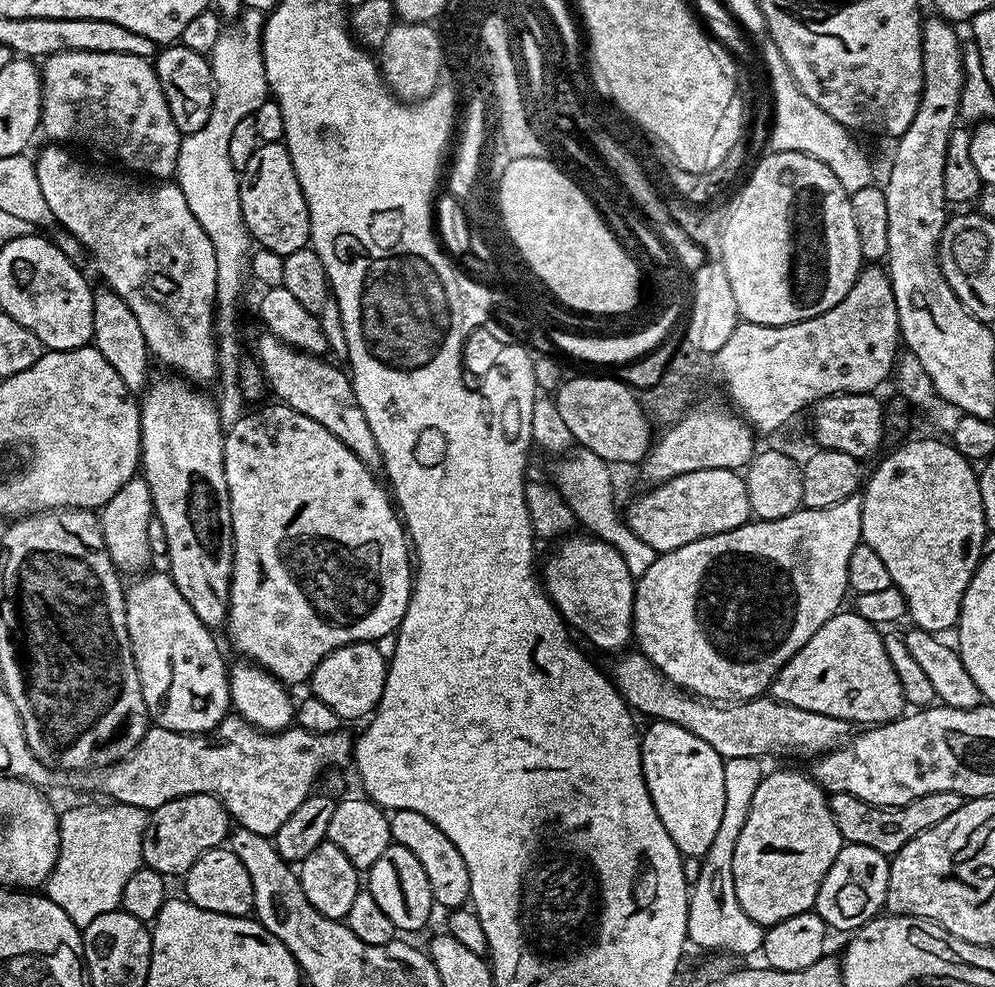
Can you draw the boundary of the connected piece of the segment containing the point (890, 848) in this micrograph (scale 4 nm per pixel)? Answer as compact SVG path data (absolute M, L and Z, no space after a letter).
M938 790L938 794L922 794L909 804L897 808L879 808L870 802L862 802L862 798L854 798L854 794L831 793L828 805L838 822L838 830L842 838L849 844L870 846L885 854L894 854L910 842L910 838L918 838L922 830L930 830L930 826L938 826L945 818L950 818L954 810L964 805L965 797L954 794L954 790Z

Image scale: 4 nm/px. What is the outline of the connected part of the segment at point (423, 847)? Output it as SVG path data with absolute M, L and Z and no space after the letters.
M395 809L388 817L388 825L392 843L406 846L406 850L410 850L410 854L422 862L422 870L426 870L426 878L430 882L433 901L439 907L441 904L444 910L465 907L470 900L470 870L466 870L466 861L462 854L458 854L458 846L454 846L454 842L450 842L450 838L446 838L446 834L442 834L434 822L430 822L430 818L414 810Z

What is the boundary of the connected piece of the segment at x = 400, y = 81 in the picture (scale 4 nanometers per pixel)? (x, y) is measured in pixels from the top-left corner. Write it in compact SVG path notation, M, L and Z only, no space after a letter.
M396 22L378 49L380 75L384 77L384 83L393 96L405 102L423 100L441 83L440 67L444 68L446 64L444 45L441 43L441 33L432 27L431 23Z

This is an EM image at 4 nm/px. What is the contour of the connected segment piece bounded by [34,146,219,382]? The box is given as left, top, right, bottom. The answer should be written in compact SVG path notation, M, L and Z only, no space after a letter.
M48 146L52 148L48 148L44 153L39 157L38 155L35 157L34 163L36 165L36 173L38 174L38 186L42 186L42 198L46 198L46 206L50 206L50 210L52 211L52 219L55 223L59 225L63 231L70 233L74 238L78 238L78 242L82 245L87 252L90 253L91 259L96 260L96 268L100 271L100 276L105 285L111 288L113 292L118 294L118 298L122 298L122 302L126 302L126 306L130 306L130 310L134 310L134 318L138 318L138 326L142 326L142 334L146 334L146 346L148 347L149 353L153 357L156 356L161 360L162 363L165 364L168 368L173 368L173 373L179 374L183 379L189 382L197 382L196 380L216 380L218 376L218 358L216 357L216 335L214 334L214 330L212 329L212 317L216 311L216 283L218 282L218 258L214 254L214 246L210 243L210 238L206 238L206 230L202 230L202 226L198 226L198 218L194 218L194 214L190 214L190 206L186 202L186 194L182 194L182 190L180 189L180 185L175 182L144 182L148 184L139 184L139 179L133 178L131 175L123 174L124 176L119 176L116 172L103 172L100 168L87 168L84 164L79 164L78 161L75 160L74 157L71 156L71 151L65 150L60 146Z

